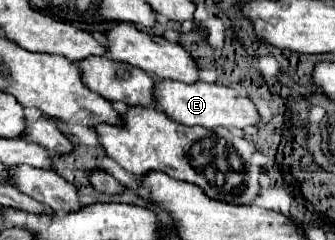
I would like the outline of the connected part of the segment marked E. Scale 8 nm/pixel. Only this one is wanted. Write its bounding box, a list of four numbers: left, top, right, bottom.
[155,80,261,130]

